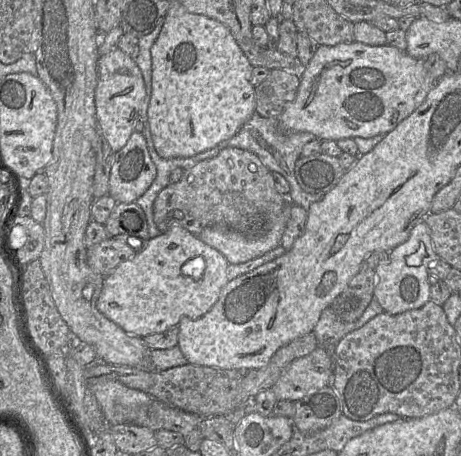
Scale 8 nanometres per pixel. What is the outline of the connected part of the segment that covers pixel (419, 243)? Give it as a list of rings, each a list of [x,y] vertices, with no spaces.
[[[418,222],[411,229],[408,239],[394,247],[388,258],[375,268],[375,287],[373,297],[383,312],[391,315],[422,307],[430,300],[429,267],[440,259],[434,250],[429,227],[425,222]]]

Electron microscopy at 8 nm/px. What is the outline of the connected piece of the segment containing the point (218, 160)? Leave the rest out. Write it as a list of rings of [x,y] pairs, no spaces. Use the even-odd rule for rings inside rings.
[[[235,147],[224,148],[217,156],[184,170],[180,181],[161,190],[153,204],[154,222],[162,233],[172,227],[182,227],[194,235],[206,227],[254,232],[271,218],[276,218],[287,204],[288,198],[275,189],[271,173],[254,153]]]

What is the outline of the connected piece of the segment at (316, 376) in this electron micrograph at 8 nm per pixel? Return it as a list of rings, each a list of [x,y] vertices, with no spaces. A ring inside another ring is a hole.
[[[317,347],[310,354],[293,360],[272,389],[278,400],[296,402],[311,392],[329,386],[332,381],[333,357]]]

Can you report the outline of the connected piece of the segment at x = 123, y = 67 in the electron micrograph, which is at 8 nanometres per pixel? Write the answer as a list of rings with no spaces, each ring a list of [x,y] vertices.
[[[120,49],[100,56],[98,80],[95,90],[95,107],[98,129],[105,136],[114,153],[120,151],[135,131],[141,104],[146,96],[142,72],[136,62]]]

